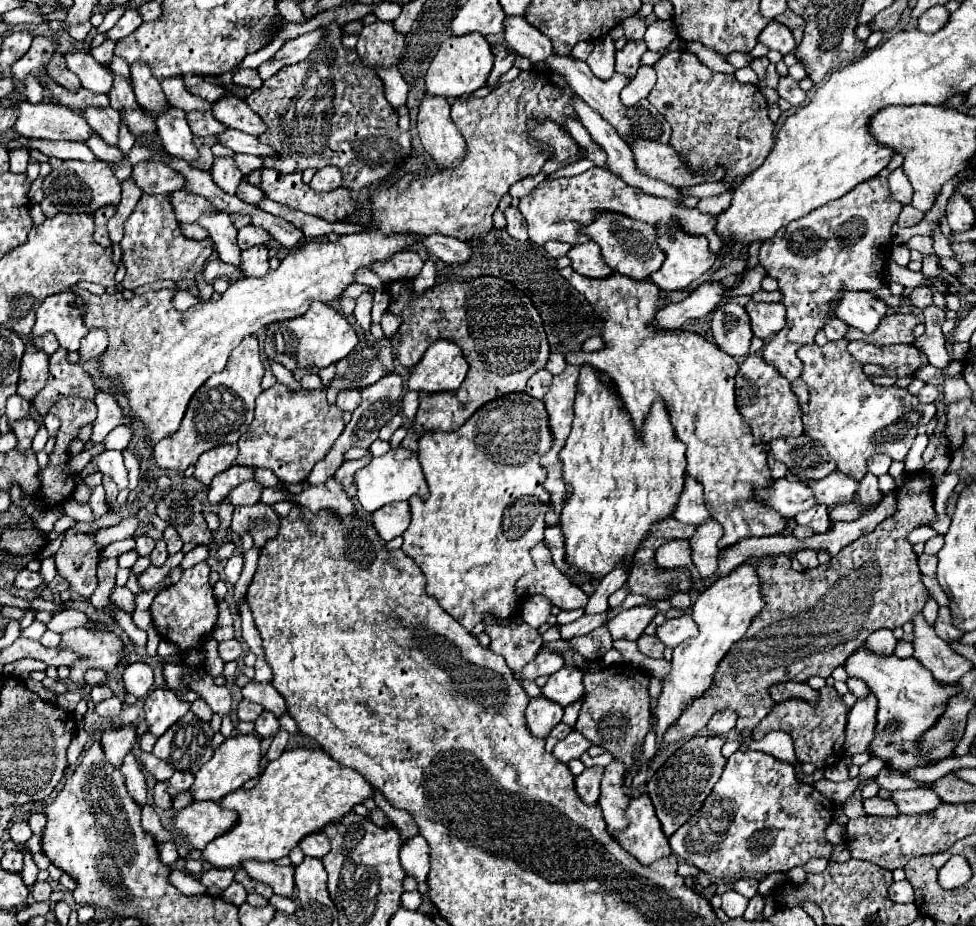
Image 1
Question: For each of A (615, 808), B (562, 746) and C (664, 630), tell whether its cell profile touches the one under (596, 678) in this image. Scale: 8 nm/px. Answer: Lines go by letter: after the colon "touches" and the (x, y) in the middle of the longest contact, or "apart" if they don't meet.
A: touches (622, 763)
B: touches (584, 736)
C: apart

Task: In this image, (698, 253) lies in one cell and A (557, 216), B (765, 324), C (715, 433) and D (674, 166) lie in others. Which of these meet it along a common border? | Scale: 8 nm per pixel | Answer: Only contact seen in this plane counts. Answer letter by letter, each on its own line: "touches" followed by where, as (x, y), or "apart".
A: touches (690, 233)
B: apart
C: touches (656, 285)
D: apart

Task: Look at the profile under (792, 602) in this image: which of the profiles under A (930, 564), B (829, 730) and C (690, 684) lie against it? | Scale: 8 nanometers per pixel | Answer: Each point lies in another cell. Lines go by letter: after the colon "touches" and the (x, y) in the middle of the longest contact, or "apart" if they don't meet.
A: touches (919, 568)
B: touches (776, 730)
C: touches (724, 656)

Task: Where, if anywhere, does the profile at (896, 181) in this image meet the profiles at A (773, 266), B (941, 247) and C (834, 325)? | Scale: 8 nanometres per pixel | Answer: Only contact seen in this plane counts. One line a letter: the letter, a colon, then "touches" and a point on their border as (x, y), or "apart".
A: touches (892, 194)
B: apart
C: apart

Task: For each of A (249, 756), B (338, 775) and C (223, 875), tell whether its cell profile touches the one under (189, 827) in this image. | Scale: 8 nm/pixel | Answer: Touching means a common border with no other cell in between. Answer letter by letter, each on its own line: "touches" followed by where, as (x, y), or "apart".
A: touches (205, 800)
B: touches (226, 830)
C: apart

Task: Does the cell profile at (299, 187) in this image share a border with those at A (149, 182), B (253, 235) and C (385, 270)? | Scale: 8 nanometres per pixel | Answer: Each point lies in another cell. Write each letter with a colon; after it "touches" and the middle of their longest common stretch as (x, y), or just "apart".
A: apart
B: apart
C: apart

